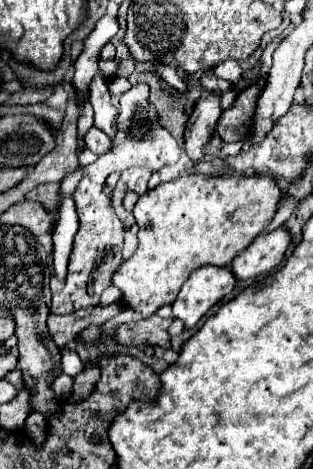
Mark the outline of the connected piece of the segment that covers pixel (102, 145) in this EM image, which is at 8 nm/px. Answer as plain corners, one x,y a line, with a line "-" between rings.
91,126
89,132
85,134
85,146
87,146
91,152
97,152
97,154
101,156
101,154
109,152
111,140
109,140
109,136
107,136
103,130
99,130
97,126

